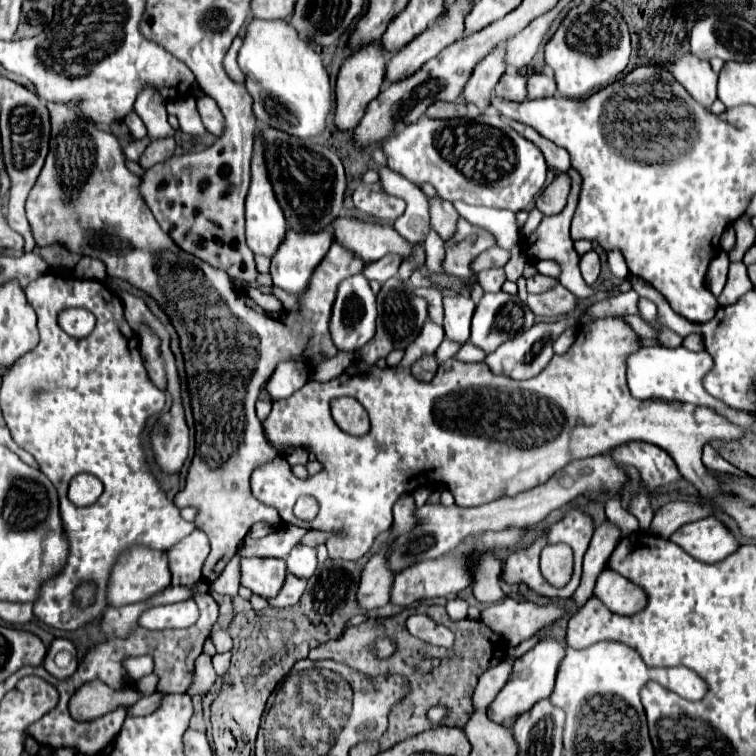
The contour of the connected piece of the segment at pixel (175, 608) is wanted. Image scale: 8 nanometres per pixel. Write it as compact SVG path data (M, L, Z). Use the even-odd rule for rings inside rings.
M194 600L168 604L168 608L152 608L142 614L142 626L148 630L188 628L198 620L198 606Z

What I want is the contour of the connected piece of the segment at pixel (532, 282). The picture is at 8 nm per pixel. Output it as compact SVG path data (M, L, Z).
M536 274L534 278L528 278L528 284L526 284L526 290L528 294L540 294L548 288L552 288L556 284L556 278L548 278L548 276L542 276L542 274Z

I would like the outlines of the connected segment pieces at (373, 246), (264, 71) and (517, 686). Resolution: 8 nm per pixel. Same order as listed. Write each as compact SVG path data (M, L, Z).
M338 218L338 222L334 224L334 236L338 244L354 250L354 254L358 254L366 264L386 254L398 254L406 260L408 256L412 256L414 248L414 244L404 240L400 234L394 234L394 228L354 218Z
M250 20L238 64L246 74L246 90L254 98L254 114L262 124L286 130L298 138L318 136L332 114L332 90L320 56L302 42L290 24Z
M548 636L544 640L540 640L532 650L528 650L524 656L520 656L512 668L510 680L506 682L506 686L500 690L500 694L496 696L496 700L488 706L488 718L492 722L504 722L510 716L520 716L526 710L530 710L538 700L548 698L554 690L554 680L556 680L556 672L558 666L562 662L562 658L566 656L566 642L562 638L556 636Z

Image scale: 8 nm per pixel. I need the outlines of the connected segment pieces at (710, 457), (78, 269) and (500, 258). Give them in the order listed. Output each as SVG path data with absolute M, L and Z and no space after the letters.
M706 444L704 450L702 450L702 462L704 462L704 466L710 468L710 470L728 472L728 462L726 462L710 444Z
M84 256L76 266L74 266L74 274L78 278L90 278L90 280L106 280L106 266L90 256Z
M492 246L490 250L482 252L474 260L474 272L482 272L486 268L504 268L504 264L510 260L510 250L504 250L500 246Z

